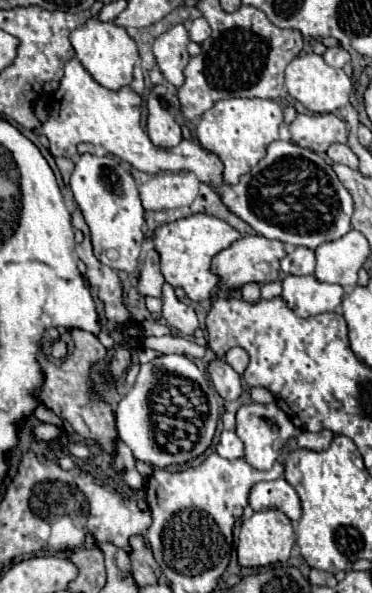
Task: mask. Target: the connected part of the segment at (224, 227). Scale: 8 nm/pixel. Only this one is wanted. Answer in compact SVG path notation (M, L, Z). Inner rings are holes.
M196 213L154 229L154 249L160 255L160 267L166 283L172 287L182 287L192 301L208 299L212 289L218 285L218 277L210 271L212 257L222 249L228 249L240 237L242 235L226 221L206 213Z

